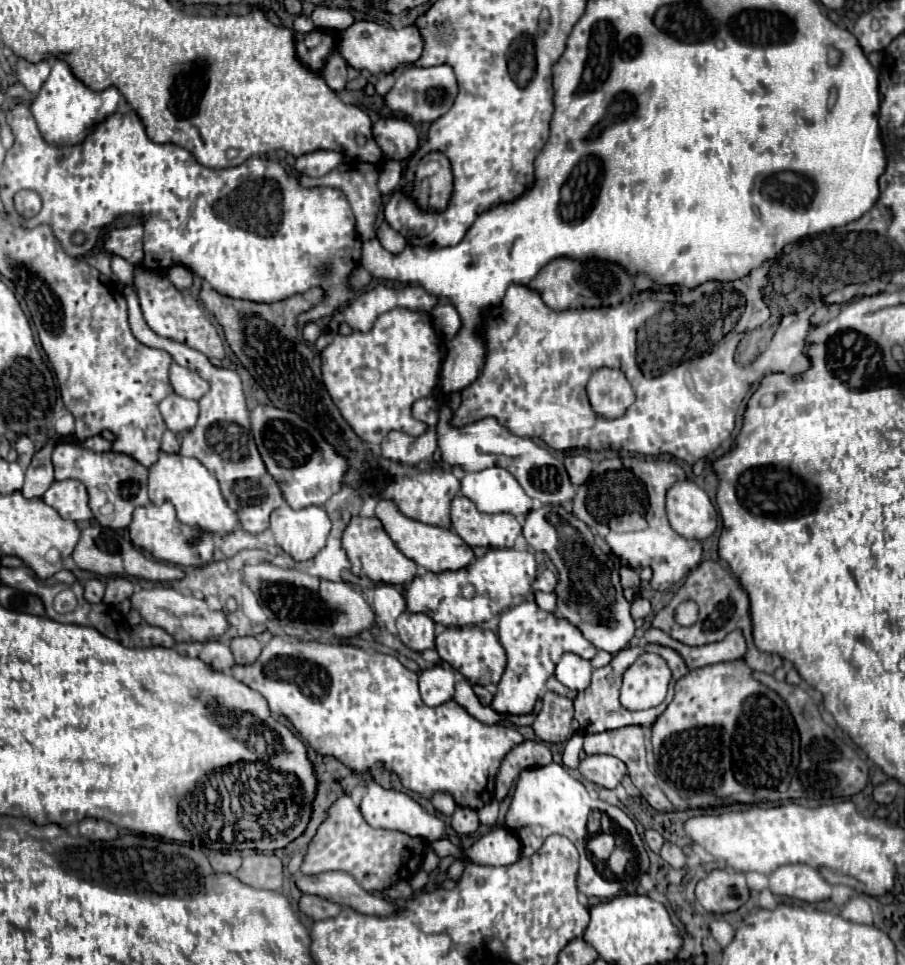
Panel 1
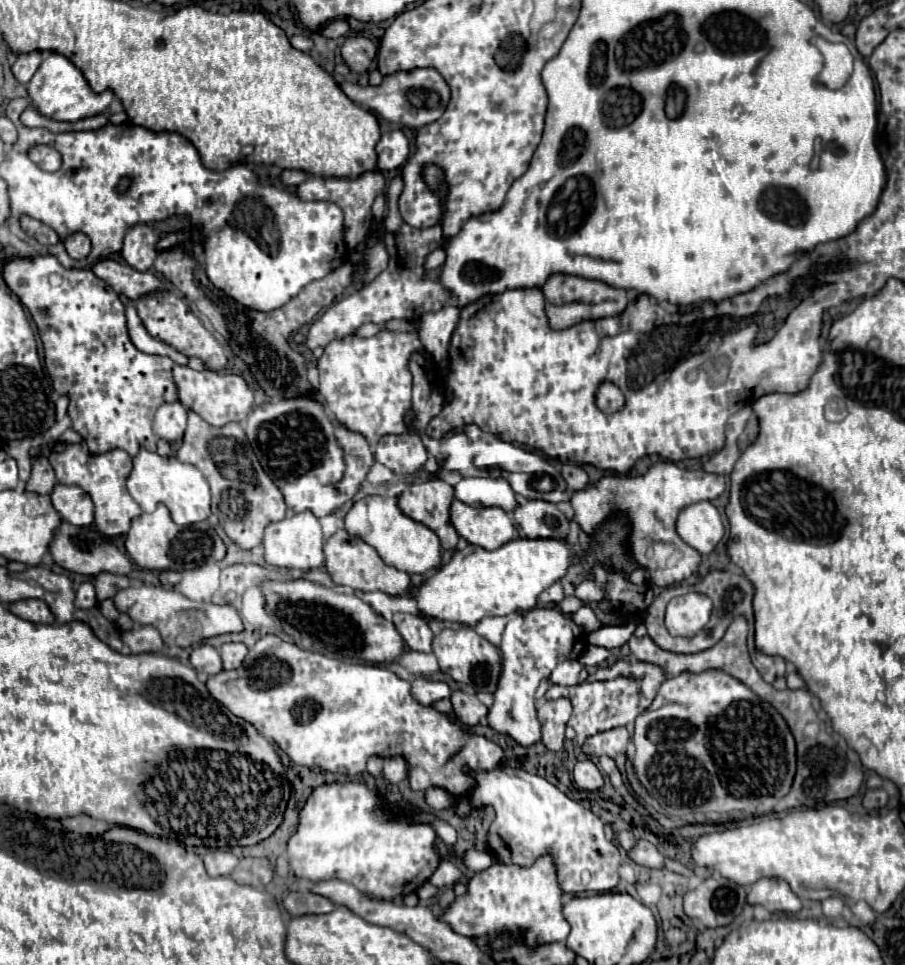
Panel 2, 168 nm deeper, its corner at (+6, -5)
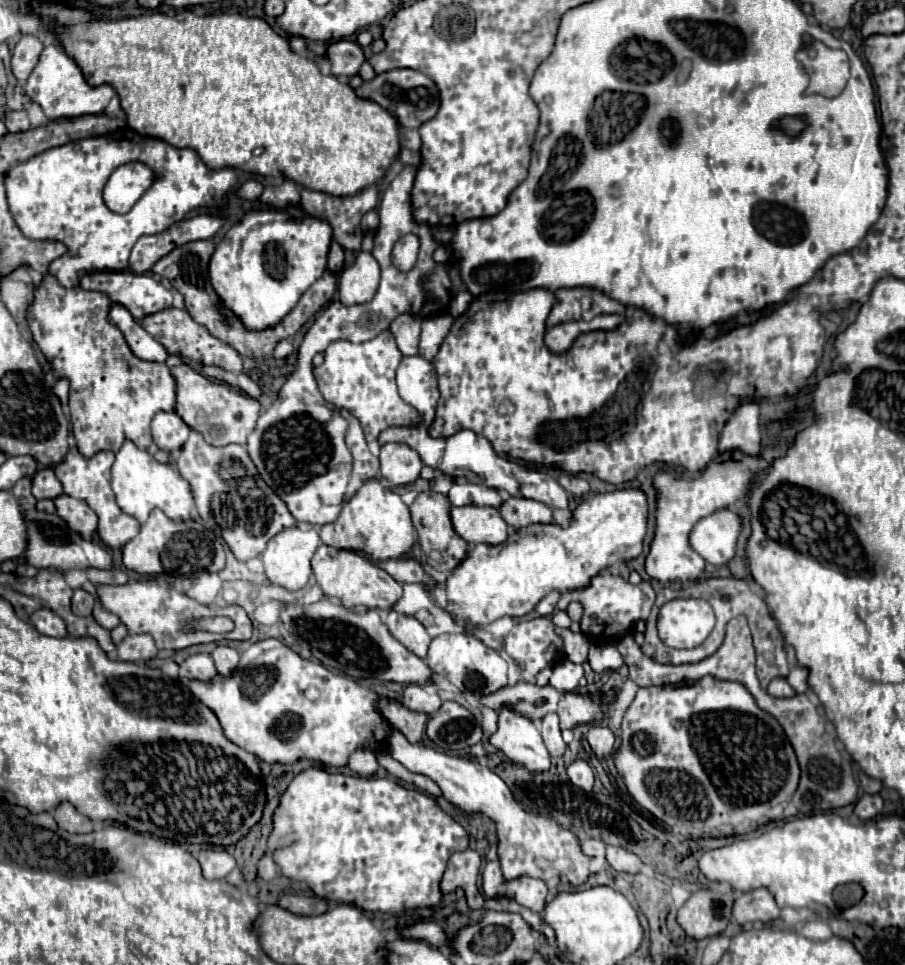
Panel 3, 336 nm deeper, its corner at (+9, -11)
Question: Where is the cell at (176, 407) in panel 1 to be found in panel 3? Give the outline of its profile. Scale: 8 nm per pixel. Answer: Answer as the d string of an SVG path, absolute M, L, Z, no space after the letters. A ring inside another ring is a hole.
M157 412L151 422L151 432L159 450L175 452L185 444L189 426L175 412Z

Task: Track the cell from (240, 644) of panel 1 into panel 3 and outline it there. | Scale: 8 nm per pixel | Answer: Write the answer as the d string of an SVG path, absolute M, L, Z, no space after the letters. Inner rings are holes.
M217 646L211 652L211 656L213 656L215 668L221 676L229 676L229 672L233 672L233 668L237 668L237 664L239 664L239 652L229 646Z

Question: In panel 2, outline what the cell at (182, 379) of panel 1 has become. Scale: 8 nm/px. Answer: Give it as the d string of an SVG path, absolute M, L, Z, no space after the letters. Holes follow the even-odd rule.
M178 364L174 366L172 374L174 374L176 388L178 388L180 404L184 408L200 414L212 426L224 426L228 422L240 422L252 410L254 394L248 388L248 384L236 374L218 374L218 372L212 372L208 368L202 372L196 372L188 366L178 366Z

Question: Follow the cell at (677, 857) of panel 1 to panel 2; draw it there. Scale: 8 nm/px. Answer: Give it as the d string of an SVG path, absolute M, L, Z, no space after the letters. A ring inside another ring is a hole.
M638 840L638 844L630 850L630 856L634 862L646 868L664 868L664 856L648 840Z

